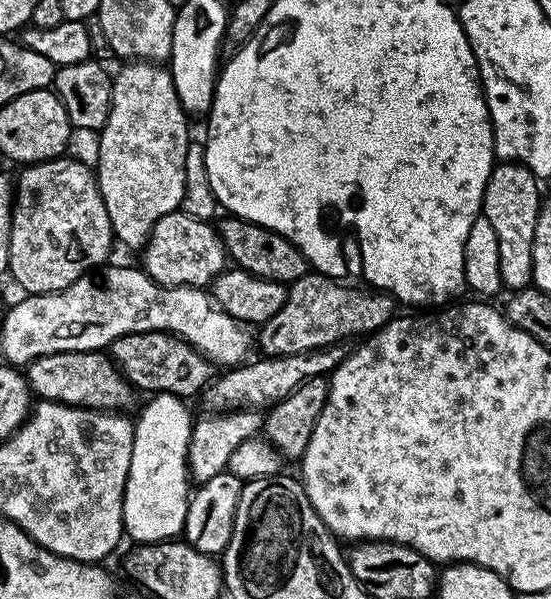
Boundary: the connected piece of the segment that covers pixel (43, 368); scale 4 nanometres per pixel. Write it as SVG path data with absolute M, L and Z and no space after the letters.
M60 351L52 355L37 357L25 366L24 376L30 384L31 394L43 401L59 401L81 409L103 411L126 411L134 401L136 390L119 371L117 365L105 352Z

